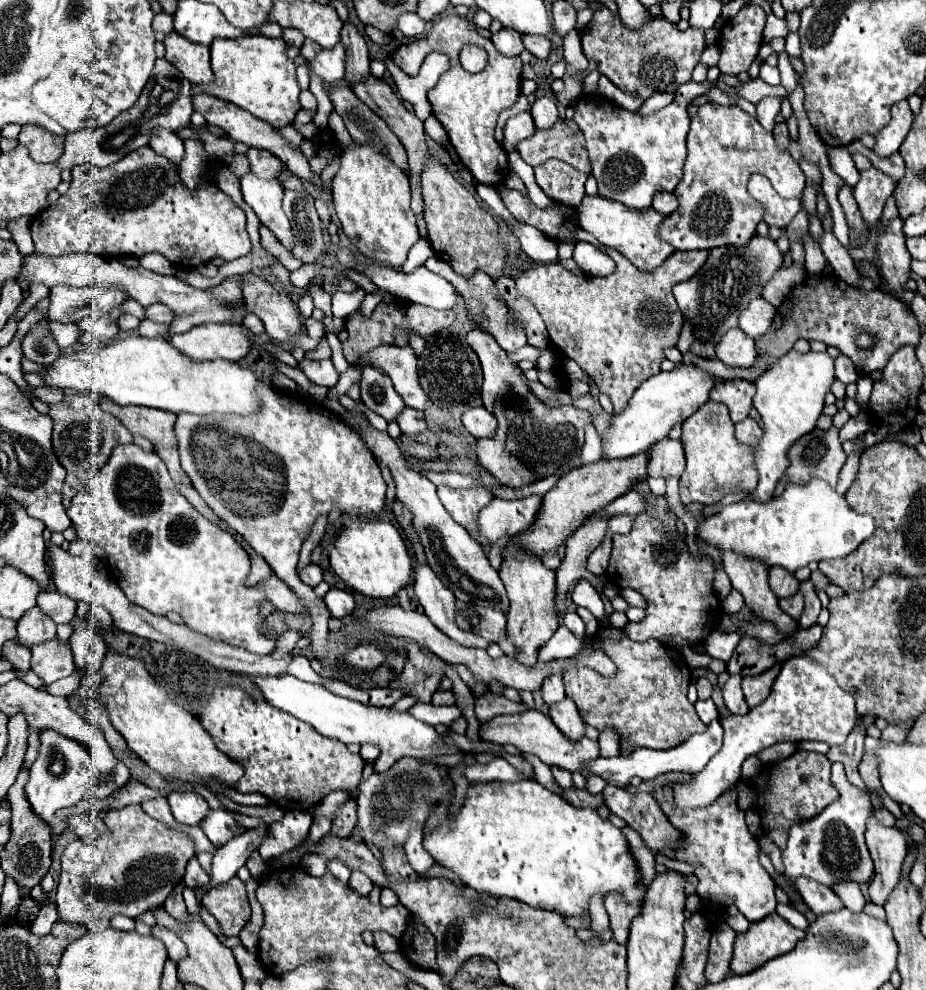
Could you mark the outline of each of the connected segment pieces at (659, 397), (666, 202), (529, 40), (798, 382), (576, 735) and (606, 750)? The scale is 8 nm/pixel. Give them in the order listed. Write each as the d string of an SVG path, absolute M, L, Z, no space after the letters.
M682 364L670 372L660 372L648 378L634 392L626 410L612 416L612 428L602 436L602 448L604 448L602 458L612 460L612 458L634 456L638 452L646 452L652 444L660 442L662 438L668 438L668 432L676 424L684 422L708 400L708 392L712 390L714 384L716 384L714 374L704 372L694 364Z
M658 192L652 200L652 208L664 216L670 216L678 208L678 200L672 192L662 192L662 194Z
M520 34L520 38L524 42L524 48L528 52L532 52L536 58L540 58L540 60L546 60L548 58L552 46L550 46L550 40L546 36L522 36Z
M796 350L786 352L780 356L774 364L768 366L768 370L756 380L756 396L754 396L754 408L760 412L764 422L764 436L760 438L756 446L756 470L760 474L758 488L752 492L754 500L764 502L764 498L772 498L772 492L782 478L788 458L788 448L814 430L818 416L824 408L824 396L830 390L834 382L834 360L824 354L800 354Z
M564 698L562 702L550 706L550 718L568 740L584 738L586 724L582 722L582 718L578 714L578 708L576 708L576 704L572 700Z
M602 730L602 732L600 732L598 744L600 744L600 752L602 752L602 756L604 756L604 758L620 754L618 740L616 740L616 736L614 736L614 734L610 734L610 730Z

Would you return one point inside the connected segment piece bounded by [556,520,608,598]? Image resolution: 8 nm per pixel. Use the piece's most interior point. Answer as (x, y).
(578, 547)

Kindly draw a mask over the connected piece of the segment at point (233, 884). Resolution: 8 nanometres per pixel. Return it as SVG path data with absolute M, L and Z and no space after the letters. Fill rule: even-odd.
M238 876L230 878L226 884L212 886L204 894L202 904L218 920L224 936L238 936L244 924L250 920L246 888Z

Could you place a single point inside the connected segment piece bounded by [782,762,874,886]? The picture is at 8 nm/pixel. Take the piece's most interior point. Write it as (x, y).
(830, 848)

